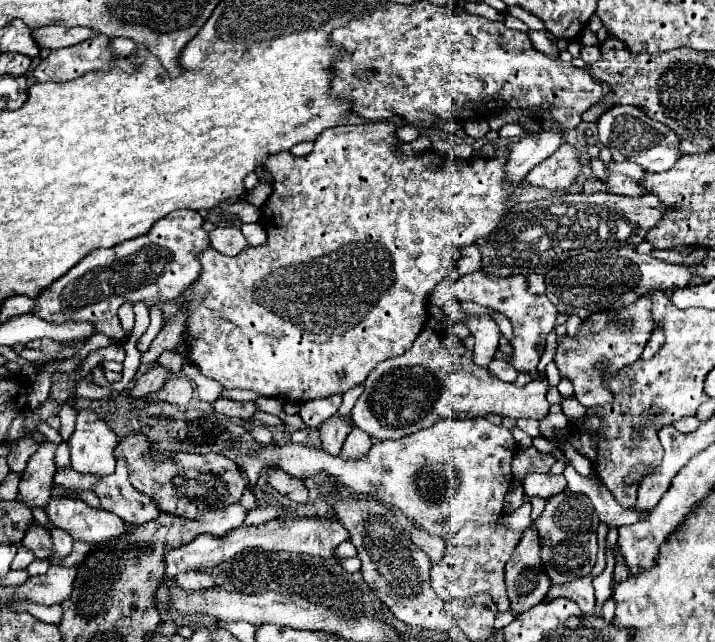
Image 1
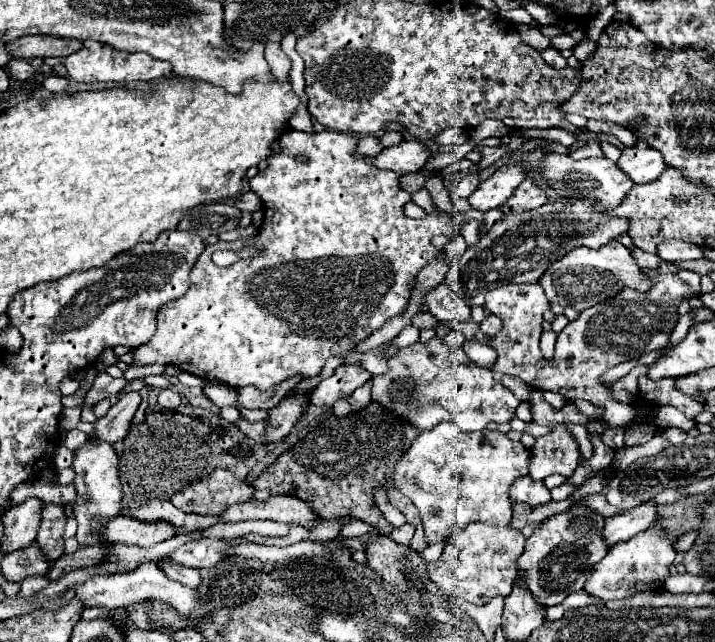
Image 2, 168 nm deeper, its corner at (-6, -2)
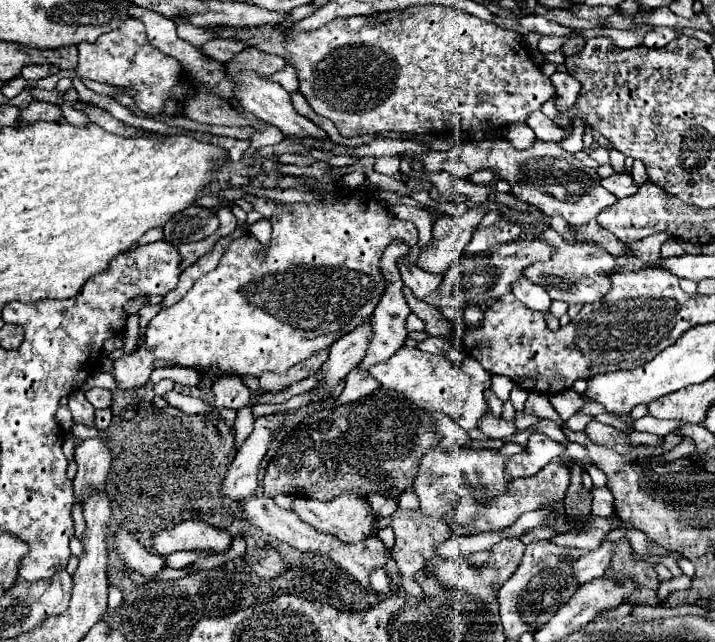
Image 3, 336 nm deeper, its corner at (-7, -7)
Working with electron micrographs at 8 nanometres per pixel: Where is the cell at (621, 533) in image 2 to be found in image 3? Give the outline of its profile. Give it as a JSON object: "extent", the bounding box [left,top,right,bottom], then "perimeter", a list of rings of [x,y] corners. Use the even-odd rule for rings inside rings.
{"extent":[571,542,613,586],"perimeter":[[[603,542],[597,550],[593,550],[593,552],[581,556],[579,560],[575,560],[571,564],[575,584],[581,586],[587,580],[595,580],[597,576],[603,576],[603,572],[609,566],[609,560],[611,560],[611,550],[613,550],[613,544],[611,542]]]}

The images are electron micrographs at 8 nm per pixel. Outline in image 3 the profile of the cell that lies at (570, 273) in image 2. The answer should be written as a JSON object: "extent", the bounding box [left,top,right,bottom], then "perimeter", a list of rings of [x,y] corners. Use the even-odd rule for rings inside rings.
{"extent":[523,228,615,304],"perimeter":[[[545,228],[539,236],[541,240],[547,240],[547,244],[553,244],[553,256],[549,262],[535,262],[523,268],[523,276],[529,278],[531,282],[543,286],[547,294],[553,300],[563,300],[567,304],[589,304],[599,300],[603,294],[611,290],[609,274],[615,268],[615,256],[607,254],[603,248],[595,244],[585,244],[585,242],[575,242],[569,244],[565,242],[555,230]]]}

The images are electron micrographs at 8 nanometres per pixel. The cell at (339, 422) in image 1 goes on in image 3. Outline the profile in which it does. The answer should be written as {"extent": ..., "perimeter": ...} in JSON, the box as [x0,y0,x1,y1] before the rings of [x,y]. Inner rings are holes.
{"extent":[337,366,379,404],"perimeter":[[[355,366],[347,378],[345,378],[345,390],[343,394],[337,398],[339,404],[349,404],[353,400],[359,400],[363,396],[369,396],[371,392],[375,392],[379,388],[379,382],[367,372],[361,370],[359,366]]]}

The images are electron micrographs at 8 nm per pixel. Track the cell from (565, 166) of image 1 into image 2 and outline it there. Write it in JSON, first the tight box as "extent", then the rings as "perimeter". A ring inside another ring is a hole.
{"extent":[504,179,548,213],"perimeter":[[[524,179],[524,183],[514,191],[514,195],[504,203],[504,213],[522,213],[530,211],[534,207],[540,207],[548,201],[546,191],[534,181],[534,179]]]}

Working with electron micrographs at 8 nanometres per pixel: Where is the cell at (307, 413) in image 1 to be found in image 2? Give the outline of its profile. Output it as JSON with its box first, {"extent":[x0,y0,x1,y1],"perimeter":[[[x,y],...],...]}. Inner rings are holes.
{"extent":[310,365,370,409],"perimeter":[[[340,365],[332,377],[324,379],[310,395],[310,403],[328,409],[338,399],[350,397],[358,387],[362,387],[370,379],[370,373],[360,365]]]}

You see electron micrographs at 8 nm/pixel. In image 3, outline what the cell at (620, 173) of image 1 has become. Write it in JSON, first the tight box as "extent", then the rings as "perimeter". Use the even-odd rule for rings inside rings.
{"extent":[401,140,617,226],"perimeter":[[[485,140],[485,142],[465,142],[451,150],[427,154],[403,154],[401,158],[411,158],[423,166],[423,172],[449,172],[455,178],[469,178],[477,170],[497,172],[501,180],[507,180],[511,192],[521,202],[537,206],[547,216],[561,216],[571,226],[581,226],[593,220],[601,210],[615,204],[617,198],[601,186],[601,178],[595,168],[583,166],[577,158],[569,156],[557,142],[535,140],[531,148],[517,150],[509,140]]]}

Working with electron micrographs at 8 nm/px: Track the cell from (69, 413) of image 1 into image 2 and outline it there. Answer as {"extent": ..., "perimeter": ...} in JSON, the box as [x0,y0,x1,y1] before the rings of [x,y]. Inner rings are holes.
{"extent":[64,429,88,451],"perimeter":[[[72,429],[72,431],[68,431],[68,435],[66,435],[66,441],[64,441],[64,443],[66,443],[66,447],[68,447],[68,449],[72,449],[72,451],[74,451],[78,445],[82,445],[82,443],[86,441],[86,437],[88,437],[88,435],[86,435],[86,433],[82,433],[80,429]]]}

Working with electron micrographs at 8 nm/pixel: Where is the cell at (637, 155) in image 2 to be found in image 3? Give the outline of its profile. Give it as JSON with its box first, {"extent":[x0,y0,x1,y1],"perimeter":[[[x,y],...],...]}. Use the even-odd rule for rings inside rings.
{"extent":[603,172,637,198],"perimeter":[[[627,172],[603,178],[603,188],[607,188],[607,192],[611,192],[617,198],[625,198],[625,196],[631,196],[637,192],[637,186],[633,184],[631,174],[627,174]]]}

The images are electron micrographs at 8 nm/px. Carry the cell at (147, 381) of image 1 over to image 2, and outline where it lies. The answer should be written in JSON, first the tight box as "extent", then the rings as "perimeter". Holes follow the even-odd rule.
{"extent":[94,393,142,443],"perimeter":[[[126,393],[120,399],[116,399],[116,403],[108,409],[108,413],[94,423],[96,427],[94,433],[108,443],[116,443],[118,439],[124,439],[130,427],[130,419],[138,409],[140,401],[142,401],[140,393]]]}

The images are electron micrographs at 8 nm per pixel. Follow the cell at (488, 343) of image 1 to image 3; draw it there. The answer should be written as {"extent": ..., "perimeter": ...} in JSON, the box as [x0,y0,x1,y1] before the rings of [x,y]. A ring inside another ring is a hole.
{"extent":[399,256,441,298],"perimeter":[[[401,256],[401,258],[399,258],[399,272],[401,272],[403,284],[405,284],[407,288],[411,288],[411,292],[413,292],[417,298],[429,296],[429,294],[435,292],[437,286],[441,284],[441,276],[427,274],[427,272],[423,272],[419,266],[407,264],[407,256]]]}

